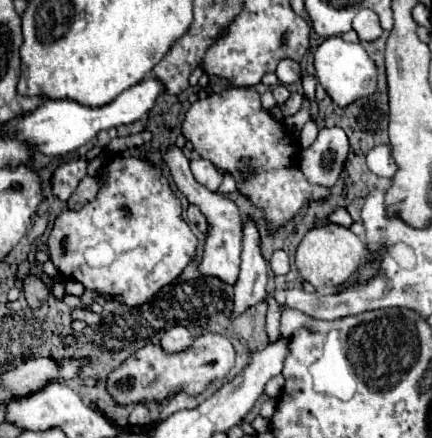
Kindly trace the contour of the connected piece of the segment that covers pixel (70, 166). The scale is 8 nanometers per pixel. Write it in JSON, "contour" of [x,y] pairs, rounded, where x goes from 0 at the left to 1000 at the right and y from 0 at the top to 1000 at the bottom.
{"contour":[[[181,363],[181,368],[148,372],[130,386],[125,409],[120,409],[120,436],[134,454],[144,454],[144,459],[162,454],[162,445],[181,427],[181,418],[199,404],[199,377],[204,377],[199,368]]]}

